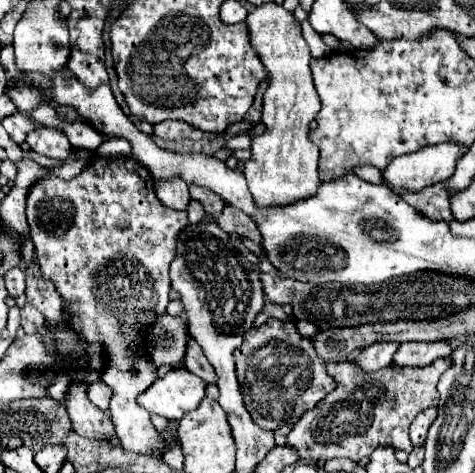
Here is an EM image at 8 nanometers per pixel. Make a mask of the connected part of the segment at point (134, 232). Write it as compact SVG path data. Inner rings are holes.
M119 156L97 158L95 164L81 176L75 176L75 180L57 180L55 176L51 176L51 180L39 180L27 196L27 222L41 272L49 280L55 280L63 302L71 310L71 320L79 324L81 332L87 332L89 342L101 340L107 346L107 368L103 370L101 380L113 388L109 410L121 447L137 454L162 452L163 438L153 428L149 412L137 404L137 396L155 382L157 368L143 350L133 348L133 344L141 342L133 332L141 332L145 324L155 322L167 308L171 290L169 264L175 256L175 236L189 224L187 212L163 206L155 196L151 174L129 156Z

